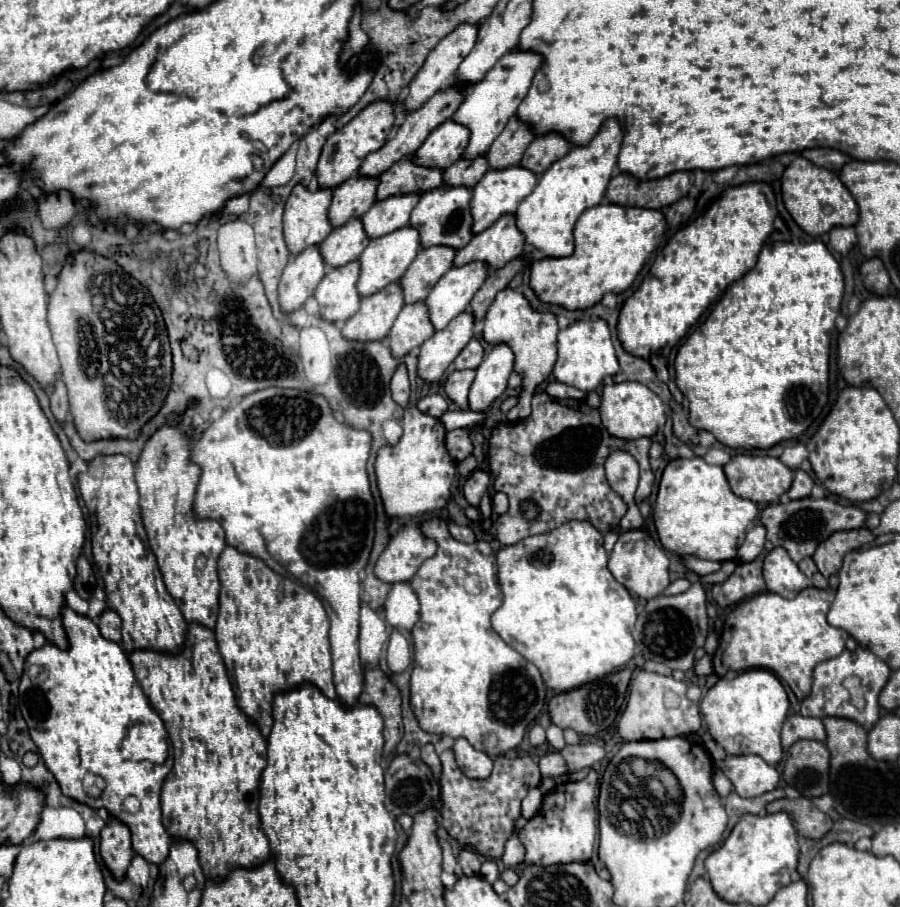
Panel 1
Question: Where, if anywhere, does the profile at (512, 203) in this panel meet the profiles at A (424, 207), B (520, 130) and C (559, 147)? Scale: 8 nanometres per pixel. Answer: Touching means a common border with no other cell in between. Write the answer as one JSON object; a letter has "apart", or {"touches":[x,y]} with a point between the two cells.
{"A":{"touches":[470,213]},"B":{"touches":[504,167]},"C":{"touches":[529,171]}}

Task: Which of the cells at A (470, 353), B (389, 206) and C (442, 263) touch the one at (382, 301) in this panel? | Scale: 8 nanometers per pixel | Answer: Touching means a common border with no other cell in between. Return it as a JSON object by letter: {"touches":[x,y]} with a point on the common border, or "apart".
{"A":"apart","B":"apart","C":{"touches":[402,292]}}

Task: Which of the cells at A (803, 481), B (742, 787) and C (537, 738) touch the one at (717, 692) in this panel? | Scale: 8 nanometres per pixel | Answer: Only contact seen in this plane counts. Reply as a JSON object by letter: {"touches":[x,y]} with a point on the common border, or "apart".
{"A":"apart","B":{"touches":[755,755]},"C":"apart"}

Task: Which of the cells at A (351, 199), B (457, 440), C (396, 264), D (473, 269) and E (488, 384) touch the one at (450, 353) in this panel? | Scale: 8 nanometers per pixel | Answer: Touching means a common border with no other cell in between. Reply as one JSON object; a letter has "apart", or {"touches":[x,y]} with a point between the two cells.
{"A":"apart","B":"apart","C":"apart","D":{"touches":[451,320]},"E":"apart"}

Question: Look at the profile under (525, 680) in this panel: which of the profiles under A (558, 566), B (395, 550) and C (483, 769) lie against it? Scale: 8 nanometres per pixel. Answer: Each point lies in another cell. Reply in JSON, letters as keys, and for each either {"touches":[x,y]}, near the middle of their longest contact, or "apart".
{"A":{"touches":[499,634]},"B":{"touches":[428,557]},"C":{"touches":[475,747]}}

